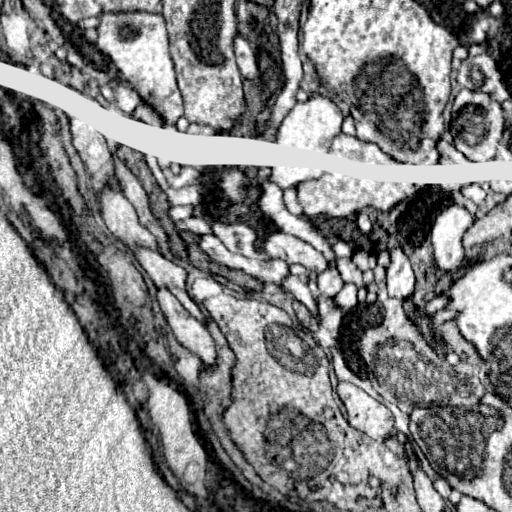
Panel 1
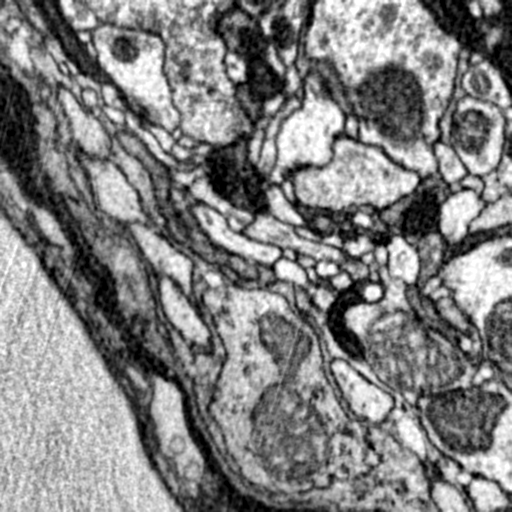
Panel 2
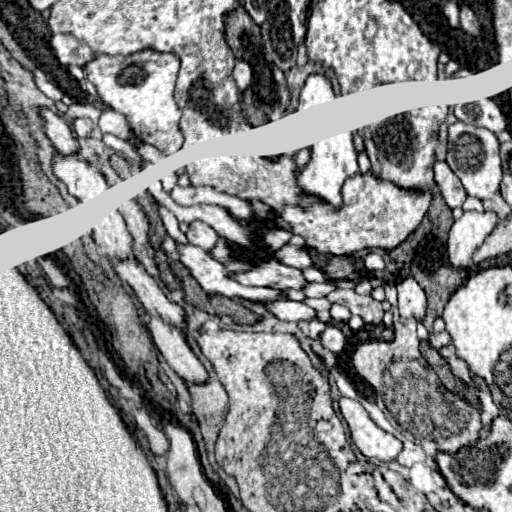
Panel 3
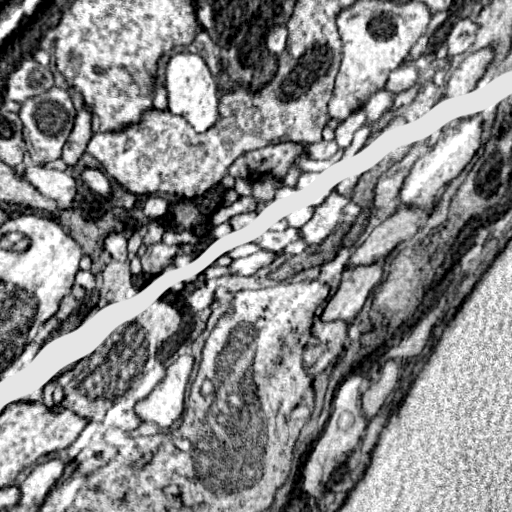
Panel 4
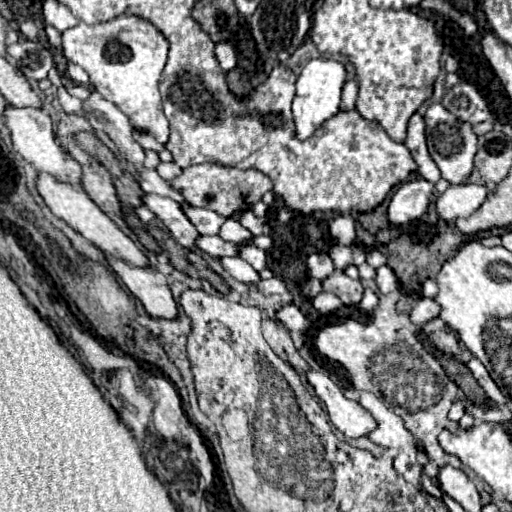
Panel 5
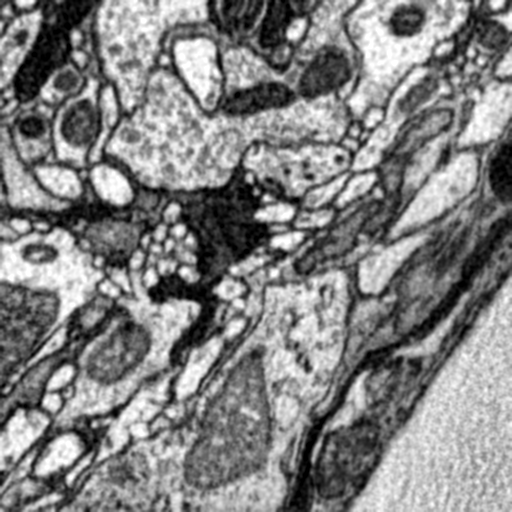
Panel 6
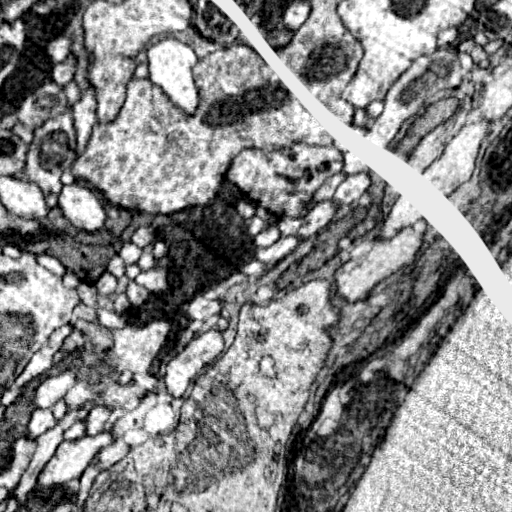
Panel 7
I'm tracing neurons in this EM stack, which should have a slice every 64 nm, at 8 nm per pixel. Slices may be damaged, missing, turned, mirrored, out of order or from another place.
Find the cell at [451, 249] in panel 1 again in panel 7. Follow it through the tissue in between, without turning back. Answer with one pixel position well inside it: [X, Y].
[22, 198]

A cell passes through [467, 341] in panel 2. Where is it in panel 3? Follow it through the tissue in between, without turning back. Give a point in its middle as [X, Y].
[489, 409]

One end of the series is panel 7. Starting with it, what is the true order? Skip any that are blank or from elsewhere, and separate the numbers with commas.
7, 6, 5, 4, 3, 2, 1

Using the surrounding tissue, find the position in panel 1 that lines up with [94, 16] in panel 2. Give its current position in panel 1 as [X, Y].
[93, 0]

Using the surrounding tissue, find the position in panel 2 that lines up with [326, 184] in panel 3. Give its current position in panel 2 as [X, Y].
[309, 129]

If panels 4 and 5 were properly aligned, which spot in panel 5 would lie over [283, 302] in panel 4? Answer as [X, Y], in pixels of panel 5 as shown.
[225, 316]

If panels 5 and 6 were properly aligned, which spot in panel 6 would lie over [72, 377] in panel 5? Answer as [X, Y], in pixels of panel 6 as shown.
[453, 364]

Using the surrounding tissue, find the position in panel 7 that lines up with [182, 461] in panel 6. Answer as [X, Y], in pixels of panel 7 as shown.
[169, 462]

